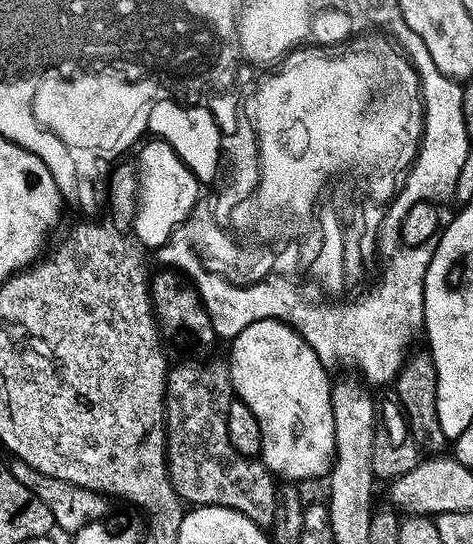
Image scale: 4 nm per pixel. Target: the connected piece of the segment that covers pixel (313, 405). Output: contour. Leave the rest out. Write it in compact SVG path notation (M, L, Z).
M264 320L255 326L247 326L247 330L243 330L243 334L239 334L237 339L232 341L233 357L227 364L227 371L233 379L233 391L236 399L242 400L247 406L251 406L251 414L255 414L255 418L259 418L259 430L263 432L263 450L260 459L266 468L273 473L274 477L280 478L285 482L301 482L297 480L317 480L328 477L333 470L333 461L337 458L337 435L335 434L335 410L333 409L333 390L334 385L329 382L330 369L319 358L319 354L315 354L315 350L311 350L311 346L307 346L307 342L302 338L290 324L281 324L278 320Z

